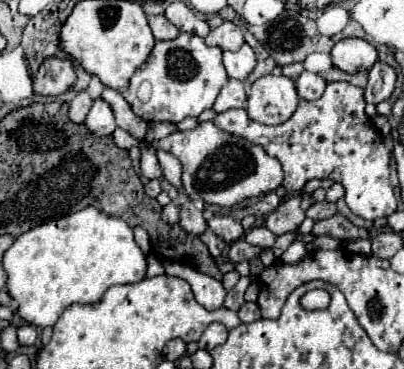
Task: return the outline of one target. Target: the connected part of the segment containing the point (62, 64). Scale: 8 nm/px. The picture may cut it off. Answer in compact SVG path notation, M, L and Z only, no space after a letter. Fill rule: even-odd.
M47 57L33 77L35 93L53 97L71 89L75 81L77 75L71 59L59 59L59 57Z

